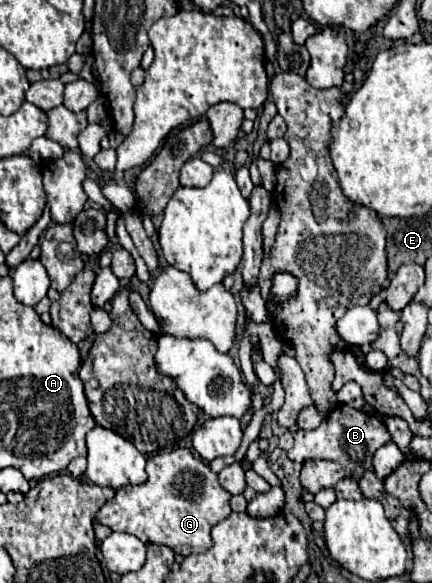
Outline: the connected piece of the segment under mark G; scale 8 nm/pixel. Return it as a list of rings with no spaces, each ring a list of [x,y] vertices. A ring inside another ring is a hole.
[[[184,447],[152,455],[146,463],[146,473],[146,483],[118,489],[114,499],[106,501],[96,513],[96,523],[104,523],[112,531],[132,533],[146,545],[168,545],[180,555],[206,553],[212,547],[210,529],[232,513],[228,505],[232,495],[222,489],[218,475]]]

